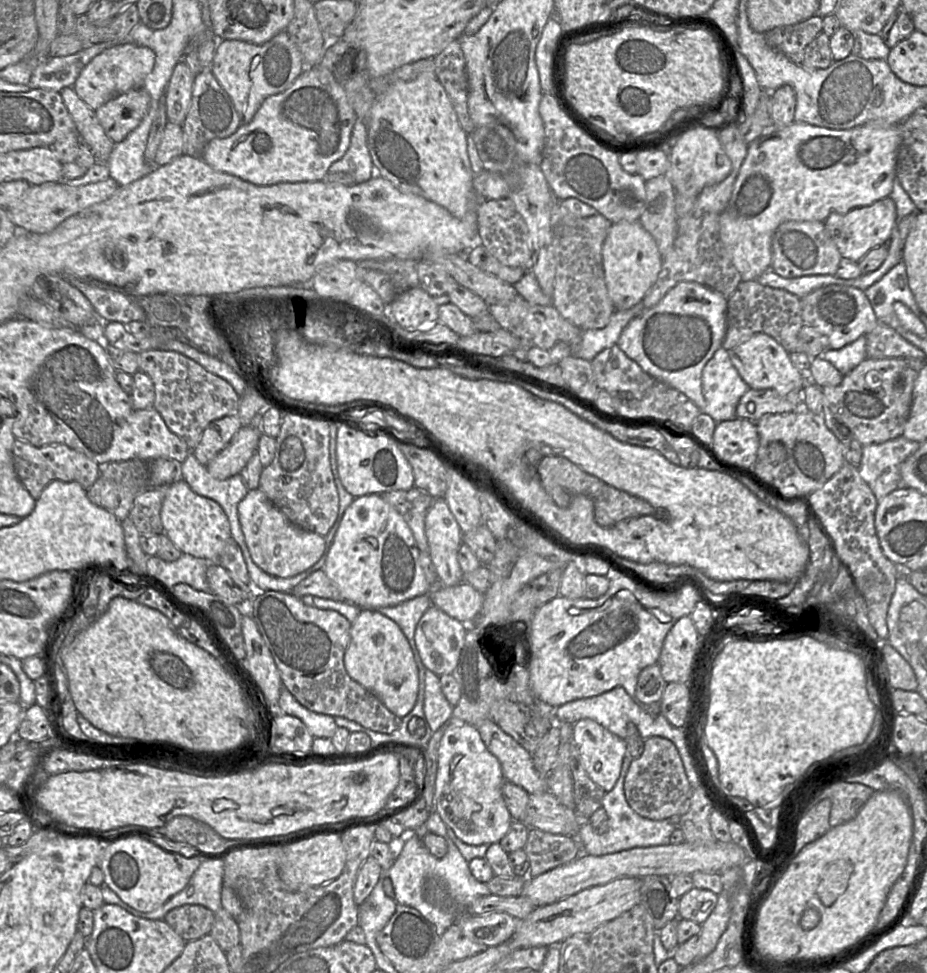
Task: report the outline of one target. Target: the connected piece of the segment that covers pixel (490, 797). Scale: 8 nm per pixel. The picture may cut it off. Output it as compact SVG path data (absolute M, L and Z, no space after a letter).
M451 723L440 741L435 781L435 811L456 836L468 845L499 843L513 819L501 787L505 778L499 760L489 752L478 729L467 723Z

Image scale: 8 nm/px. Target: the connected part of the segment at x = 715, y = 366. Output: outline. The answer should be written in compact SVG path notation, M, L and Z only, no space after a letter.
M723 346L705 365L702 386L706 402L702 412L708 414L716 423L736 418L739 400L750 389Z

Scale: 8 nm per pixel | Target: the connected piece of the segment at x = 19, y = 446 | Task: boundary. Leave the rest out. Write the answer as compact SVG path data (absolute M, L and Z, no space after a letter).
M16 438L12 454L16 474L34 500L40 497L43 489L52 481L78 482L85 490L88 490L100 476L99 464L64 444L37 447Z

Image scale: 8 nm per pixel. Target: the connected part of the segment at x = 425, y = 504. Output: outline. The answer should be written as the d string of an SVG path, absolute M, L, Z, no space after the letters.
M415 486L410 490L386 492L381 494L381 497L405 520L413 534L418 549L420 551L428 551L425 517L434 498Z

